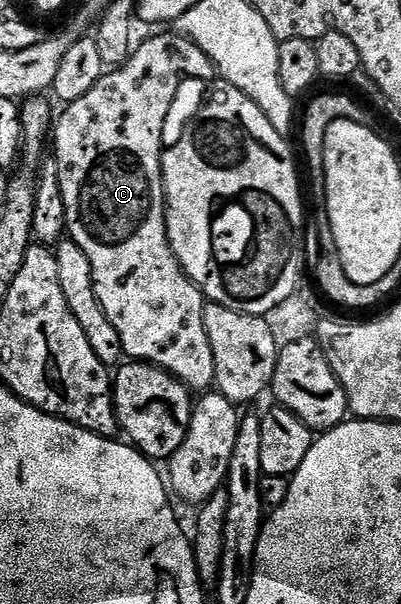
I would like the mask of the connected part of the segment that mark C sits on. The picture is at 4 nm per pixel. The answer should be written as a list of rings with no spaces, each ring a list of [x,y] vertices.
[[[179,33],[172,35],[156,35],[153,39],[148,39],[144,44],[137,46],[133,50],[132,56],[126,60],[121,67],[113,67],[105,70],[104,76],[90,89],[90,93],[78,97],[78,101],[67,104],[63,108],[64,112],[59,112],[58,118],[54,123],[54,143],[56,139],[56,171],[60,175],[60,184],[62,185],[62,201],[66,201],[66,224],[67,234],[90,257],[90,269],[94,277],[94,293],[106,313],[110,317],[110,325],[118,329],[122,337],[124,354],[129,360],[142,363],[153,363],[155,367],[162,368],[163,371],[169,371],[175,375],[180,382],[185,383],[189,389],[196,393],[204,393],[209,390],[216,382],[214,373],[214,353],[210,349],[210,341],[206,337],[206,325],[204,324],[204,304],[206,302],[200,288],[189,279],[188,274],[184,272],[180,262],[176,260],[176,254],[172,252],[172,242],[168,239],[168,212],[164,201],[164,174],[162,165],[164,164],[164,152],[166,142],[164,143],[164,126],[168,123],[168,114],[172,111],[172,106],[176,103],[176,98],[180,95],[180,86],[184,79],[212,79],[217,78],[218,72],[216,66],[202,53],[202,49],[191,39],[184,38]]]

